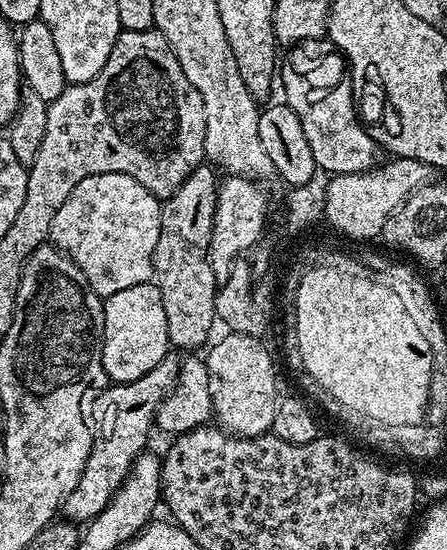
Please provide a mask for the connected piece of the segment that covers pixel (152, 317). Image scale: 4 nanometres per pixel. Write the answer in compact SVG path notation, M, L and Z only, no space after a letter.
M152 280L127 287L127 291L115 291L115 295L104 298L105 326L101 336L101 358L106 378L110 382L134 381L151 367L158 365L164 357L170 356L166 312L163 300Z

